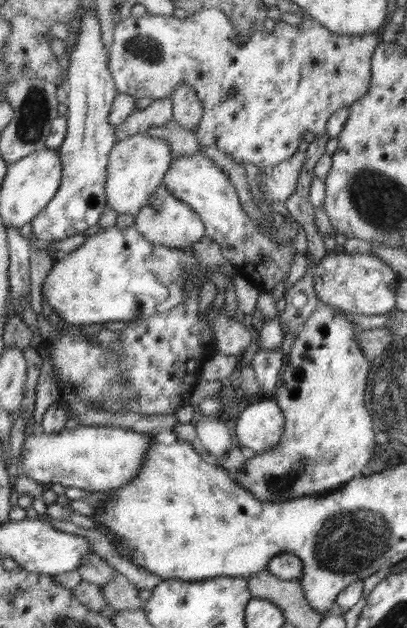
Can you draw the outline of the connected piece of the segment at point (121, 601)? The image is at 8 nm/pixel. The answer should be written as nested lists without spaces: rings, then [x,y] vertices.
[[[119,572],[111,581],[100,587],[107,605],[118,611],[143,608],[145,601],[138,596],[139,590]]]

